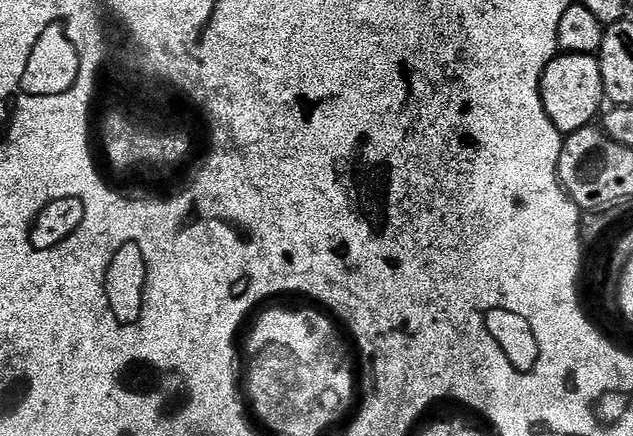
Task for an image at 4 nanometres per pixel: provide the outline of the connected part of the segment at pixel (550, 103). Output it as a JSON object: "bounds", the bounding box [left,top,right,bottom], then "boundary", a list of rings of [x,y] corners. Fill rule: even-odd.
{"bounds":[540,53,606,135],"boundary":[[[560,53],[553,57],[540,80],[540,94],[542,107],[546,107],[546,115],[550,115],[550,123],[554,123],[561,135],[589,128],[595,122],[592,120],[601,116],[600,104],[606,101],[599,60],[590,53]]]}

